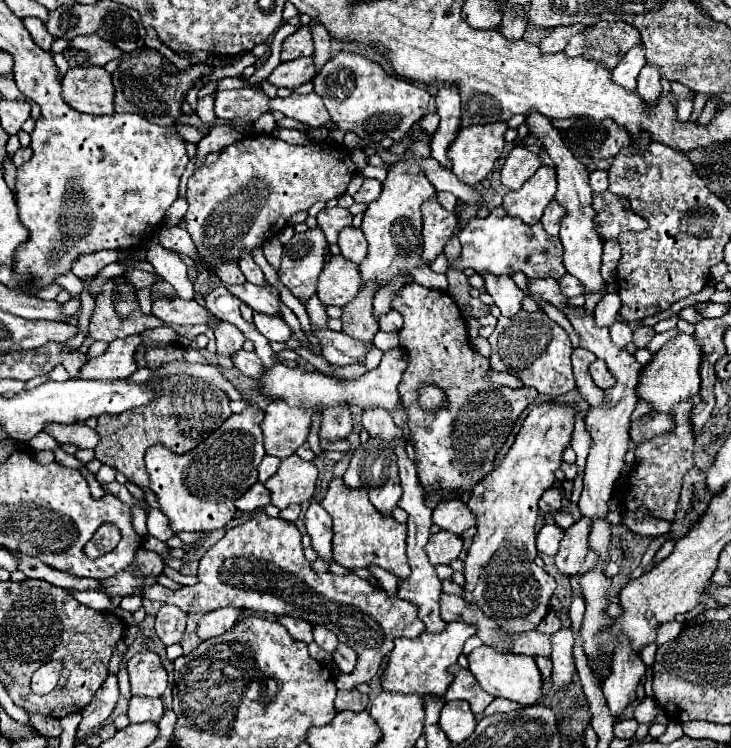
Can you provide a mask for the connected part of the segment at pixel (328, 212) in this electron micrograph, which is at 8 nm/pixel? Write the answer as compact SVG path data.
M325 207L317 215L317 223L323 229L323 233L325 233L329 243L337 243L337 235L345 227L351 225L351 219L353 219L353 215L349 213L349 209L343 209L343 207L333 207L333 209Z

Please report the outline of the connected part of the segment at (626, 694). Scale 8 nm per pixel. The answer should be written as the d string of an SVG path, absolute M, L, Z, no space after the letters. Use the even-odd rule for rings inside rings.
M621 639L619 651L615 653L611 663L611 673L601 685L601 691L607 699L607 707L613 717L619 717L627 709L627 705L637 699L635 687L641 681L645 669L647 667L633 653L627 639Z

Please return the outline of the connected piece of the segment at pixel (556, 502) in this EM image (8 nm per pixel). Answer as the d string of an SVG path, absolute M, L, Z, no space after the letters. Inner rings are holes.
M551 487L545 491L545 495L539 499L539 507L543 513L549 513L549 511L559 511L561 509L561 493Z

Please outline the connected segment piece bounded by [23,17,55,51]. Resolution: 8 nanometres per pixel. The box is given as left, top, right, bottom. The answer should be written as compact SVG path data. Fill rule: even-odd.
M27 17L27 19L23 19L23 23L25 23L27 31L31 33L33 41L35 41L43 51L49 51L49 49L51 49L51 43L55 41L55 37L47 33L43 21L37 19L37 17Z

